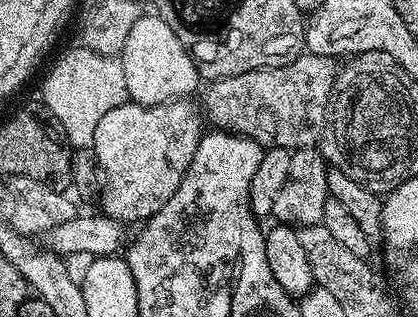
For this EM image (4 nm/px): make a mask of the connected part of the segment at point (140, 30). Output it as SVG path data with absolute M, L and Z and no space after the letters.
M143 16L136 20L132 32L128 36L128 41L124 44L122 53L122 67L124 68L124 80L128 80L129 101L138 102L141 106L155 106L161 102L168 102L176 98L186 98L200 83L198 66L190 53L180 44L176 32L168 28L168 24L162 18L157 16Z

